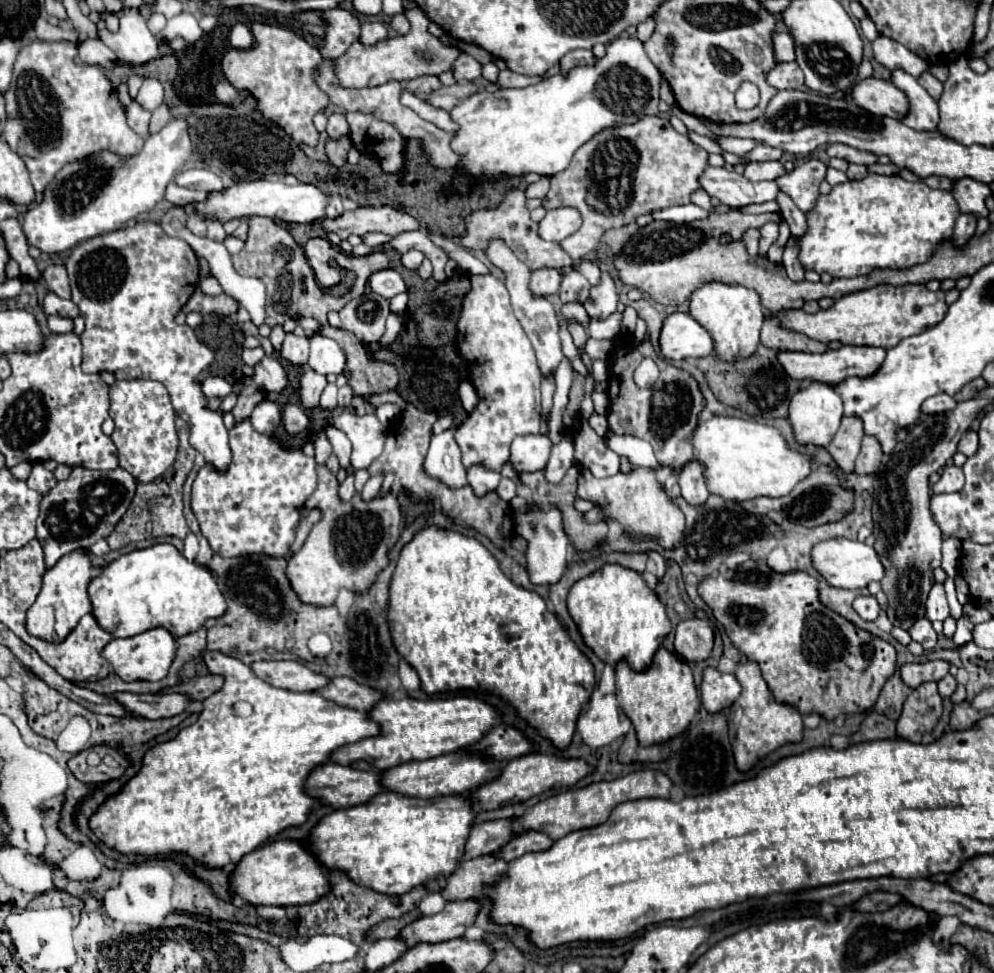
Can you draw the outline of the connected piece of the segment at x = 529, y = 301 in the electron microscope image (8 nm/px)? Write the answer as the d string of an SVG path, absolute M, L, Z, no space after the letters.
M492 241L490 247L486 249L488 259L500 267L506 273L506 289L512 297L512 309L514 315L518 317L518 321L522 323L528 339L534 345L536 351L536 359L538 359L538 367L542 371L544 377L554 375L558 363L564 359L562 353L562 345L560 345L560 337L558 337L558 315L554 311L554 307L548 303L548 299L544 297L534 297L528 289L528 281L530 281L530 269L526 265L522 265L522 261L518 261L518 257L514 257L514 253L510 253L510 249L506 247L504 241Z

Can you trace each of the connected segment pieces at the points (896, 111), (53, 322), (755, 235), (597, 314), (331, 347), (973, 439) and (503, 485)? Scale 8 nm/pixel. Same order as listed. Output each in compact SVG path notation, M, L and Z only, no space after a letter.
M874 77L856 81L850 97L858 107L882 117L902 119L908 111L906 95L900 89L896 89L892 83Z
M48 317L48 329L52 333L70 333L72 331L72 321L64 317Z
M748 229L744 233L744 245L750 257L758 255L758 241L760 241L760 229Z
M602 275L600 285L590 289L590 297L584 303L584 307L592 319L606 319L612 313L616 313L616 305L618 305L618 295L614 283L608 275Z
M310 335L310 361L308 365L320 375L340 375L346 363L346 355L340 345L322 335Z
M974 431L964 433L964 437L958 443L958 451L964 453L966 457L972 457L976 453L976 449L978 449L978 435Z
M502 479L498 489L496 489L496 493L498 493L498 497L502 501L510 501L516 495L516 483L512 479Z

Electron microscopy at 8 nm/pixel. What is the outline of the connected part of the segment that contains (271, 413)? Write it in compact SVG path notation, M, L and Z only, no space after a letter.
M262 401L254 407L254 413L250 417L250 423L252 427L258 431L258 433L266 433L266 435L272 435L274 429L280 425L282 417L280 417L280 409L274 401Z

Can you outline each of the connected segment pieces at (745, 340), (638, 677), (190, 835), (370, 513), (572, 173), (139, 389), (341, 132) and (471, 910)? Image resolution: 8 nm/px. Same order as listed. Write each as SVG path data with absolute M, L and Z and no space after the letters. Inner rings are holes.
M706 283L702 289L696 289L690 297L690 315L710 333L712 341L714 341L714 353L720 361L726 363L734 363L738 359L746 359L750 357L756 347L758 347L758 337L760 337L760 327L764 323L764 307L760 305L760 299L754 291L740 287L740 285L726 285L726 283Z
M664 647L654 655L654 661L646 671L636 673L626 661L616 665L616 699L632 721L642 747L666 743L668 739L684 733L700 709L698 691L688 663L674 657Z
M206 651L204 661L210 673L224 677L222 689L204 699L204 709L196 723L184 727L174 739L150 747L142 759L140 771L90 817L92 833L118 853L156 857L176 851L190 855L194 863L208 869L236 865L264 841L308 819L314 799L304 793L304 781L314 767L326 763L334 749L380 733L378 725L370 721L364 711L334 705L314 691L294 693L276 689L258 679L240 659ZM238 701L250 703L254 709L252 715L238 717L232 709Z
M320 465L318 487L306 503L316 503L316 507L322 511L322 519L314 525L302 549L288 561L286 573L294 593L302 603L316 607L334 605L340 589L366 595L378 573L386 569L388 551L394 547L402 531L402 513L396 497L388 493L364 503L360 495L354 495L352 501L344 503L338 497L336 477L326 469L326 465Z
M642 117L632 125L618 123L586 141L574 153L568 169L550 177L550 191L542 207L578 209L582 227L562 241L560 247L572 259L580 259L598 247L604 231L624 227L636 221L638 215L656 209L690 203L690 193L698 189L698 177L706 165L708 153L686 135L674 131L668 119Z
M116 381L110 387L110 411L116 423L112 439L118 447L120 467L134 475L136 481L150 483L160 477L176 457L178 437L174 427L174 407L168 389L158 381Z
M334 113L328 119L328 129L326 131L328 131L330 139L342 139L342 137L350 135L350 125L348 125L348 121L346 121L344 115Z
M452 901L446 907L430 917L420 917L414 923L406 925L398 939L404 941L408 949L418 943L440 943L462 937L462 933L474 923L480 905L476 901Z

